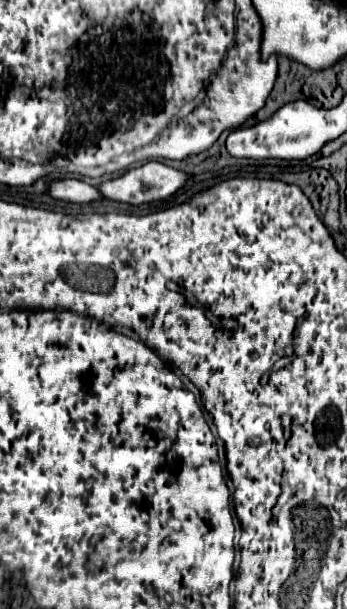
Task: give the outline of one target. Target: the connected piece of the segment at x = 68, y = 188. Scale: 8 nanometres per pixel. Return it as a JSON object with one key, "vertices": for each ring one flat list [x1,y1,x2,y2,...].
{"vertices":[[76,178,52,182,50,184,50,196,58,198,58,200,66,200,66,202,78,202,78,204,94,202,94,200,102,198,98,188,94,188,82,180,76,180]]}

